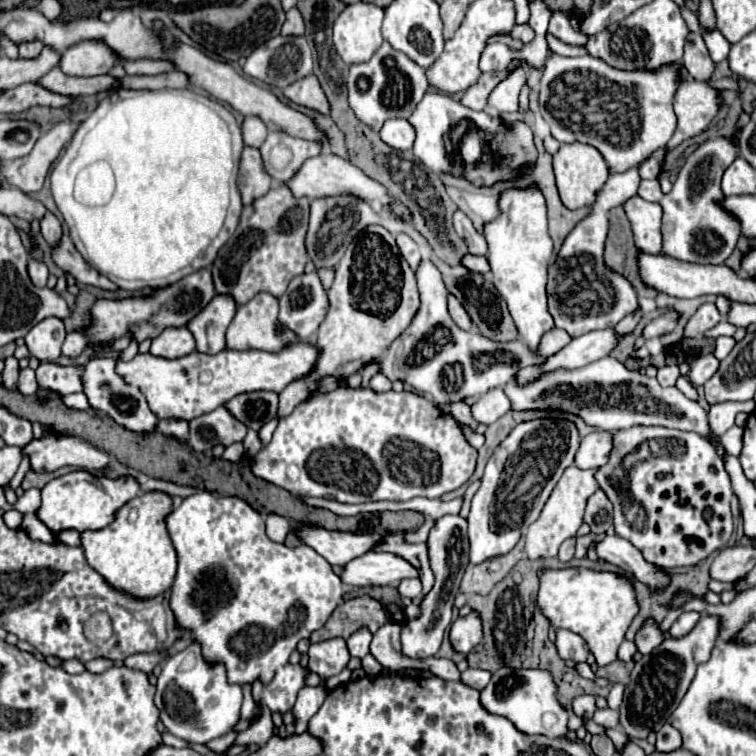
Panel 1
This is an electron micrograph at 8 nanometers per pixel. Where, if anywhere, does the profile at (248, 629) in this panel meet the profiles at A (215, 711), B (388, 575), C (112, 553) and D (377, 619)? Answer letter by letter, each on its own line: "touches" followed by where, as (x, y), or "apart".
A: touches (216, 661)
B: touches (341, 581)
C: touches (173, 546)
D: touches (327, 618)

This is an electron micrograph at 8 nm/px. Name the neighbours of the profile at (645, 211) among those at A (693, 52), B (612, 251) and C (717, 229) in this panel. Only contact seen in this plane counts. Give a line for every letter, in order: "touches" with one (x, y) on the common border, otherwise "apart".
A: apart
B: touches (631, 228)
C: touches (661, 218)

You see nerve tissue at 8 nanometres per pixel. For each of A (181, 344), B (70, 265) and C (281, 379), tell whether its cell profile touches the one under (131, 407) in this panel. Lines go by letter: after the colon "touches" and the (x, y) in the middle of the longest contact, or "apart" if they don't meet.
A: apart
B: apart
C: touches (136, 388)

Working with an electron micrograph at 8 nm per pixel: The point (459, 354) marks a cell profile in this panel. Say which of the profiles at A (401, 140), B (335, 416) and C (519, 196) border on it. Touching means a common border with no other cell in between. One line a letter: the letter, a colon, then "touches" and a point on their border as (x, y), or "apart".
A: apart
B: touches (421, 394)
C: touches (526, 345)

